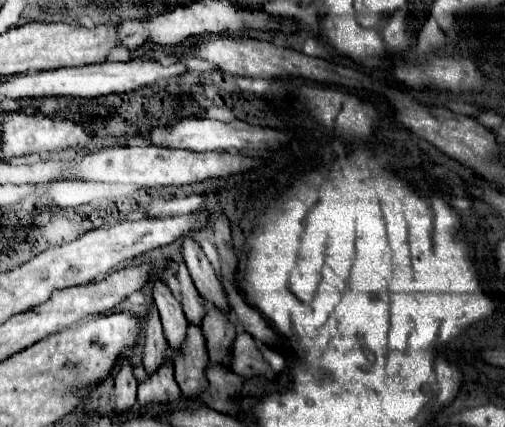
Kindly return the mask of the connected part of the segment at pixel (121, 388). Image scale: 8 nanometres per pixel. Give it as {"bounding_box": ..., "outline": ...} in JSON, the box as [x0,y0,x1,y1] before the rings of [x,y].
{"bounding_box":[115,359,137,411],"outline":[[[127,359],[121,361],[121,369],[115,375],[115,391],[117,391],[115,405],[119,411],[137,405],[137,379],[135,379],[133,365]]]}

